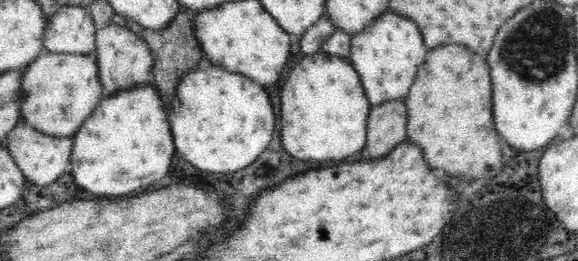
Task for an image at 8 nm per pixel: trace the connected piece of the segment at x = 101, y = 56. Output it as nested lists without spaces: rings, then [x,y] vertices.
[[[113,22],[96,29],[96,67],[98,81],[102,86],[101,100],[147,84],[151,79],[153,59],[148,46],[129,29],[117,27]]]

